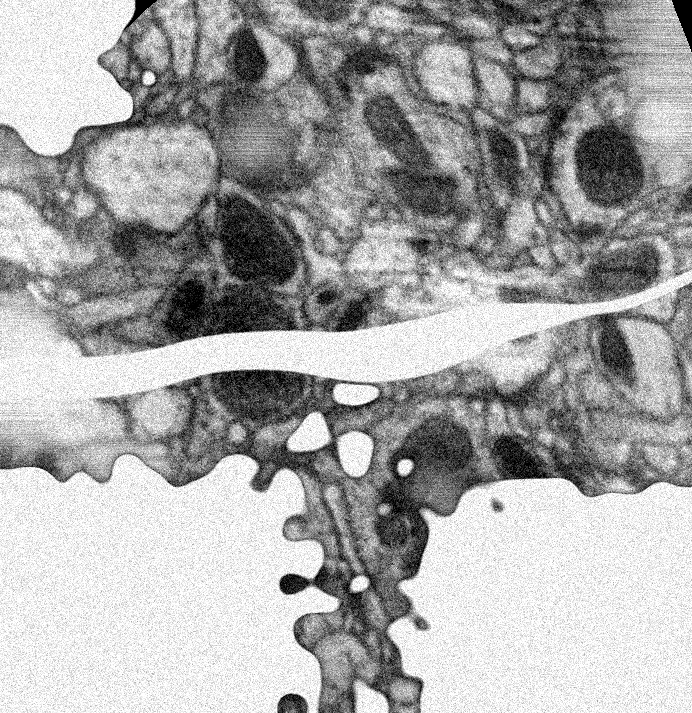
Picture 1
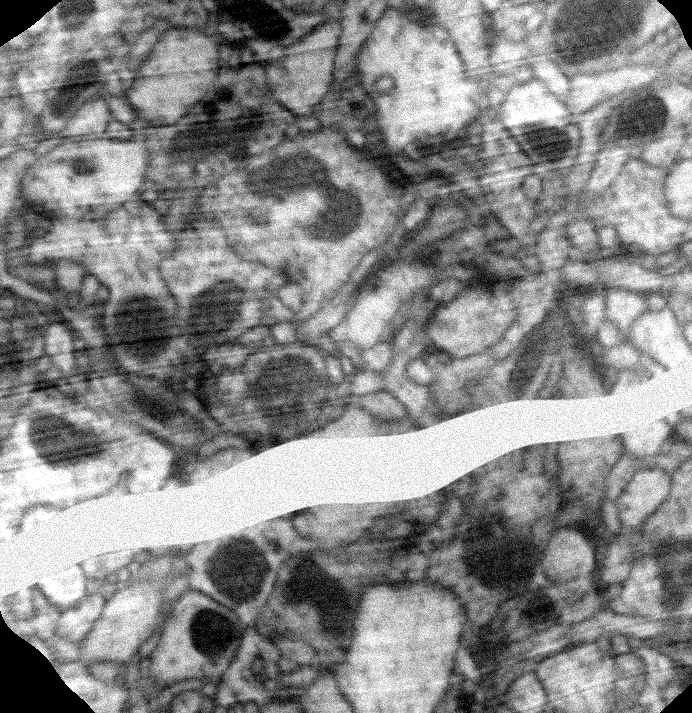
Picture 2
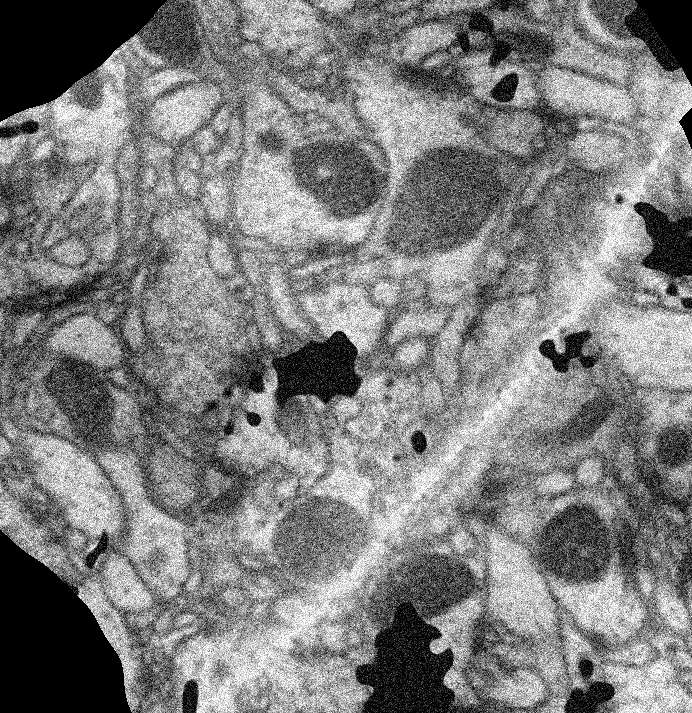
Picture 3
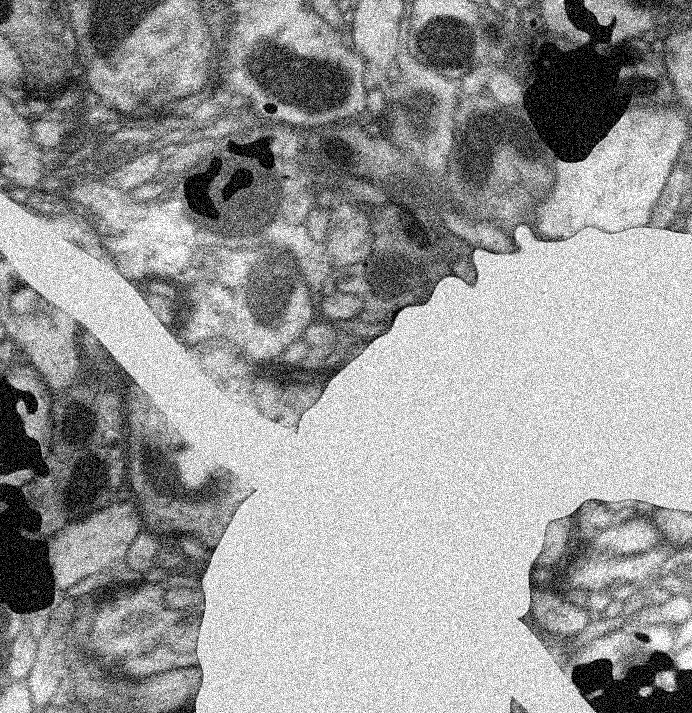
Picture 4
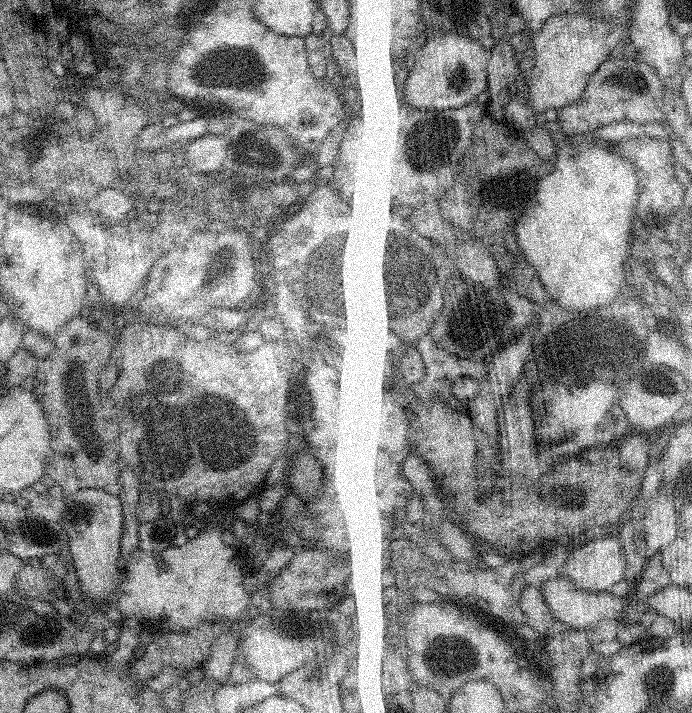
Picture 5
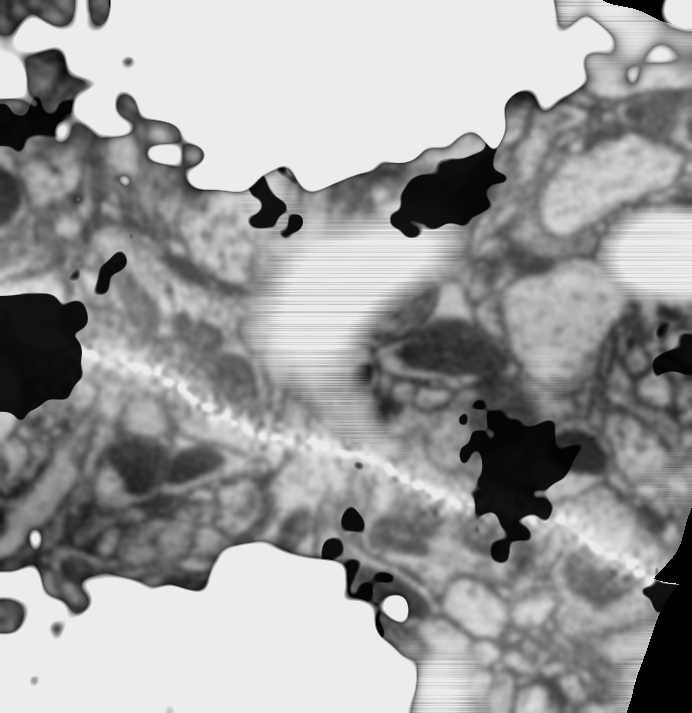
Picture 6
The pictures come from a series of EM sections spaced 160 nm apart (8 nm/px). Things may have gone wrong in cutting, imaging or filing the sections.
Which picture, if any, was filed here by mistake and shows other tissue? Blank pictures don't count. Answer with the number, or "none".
none

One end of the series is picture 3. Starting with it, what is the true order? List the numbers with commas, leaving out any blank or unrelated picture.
3, 4, 2, 5, 1, 6

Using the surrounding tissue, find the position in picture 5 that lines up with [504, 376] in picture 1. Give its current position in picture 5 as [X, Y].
[287, 510]

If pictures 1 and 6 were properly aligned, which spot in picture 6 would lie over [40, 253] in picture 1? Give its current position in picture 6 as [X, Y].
[593, 176]

